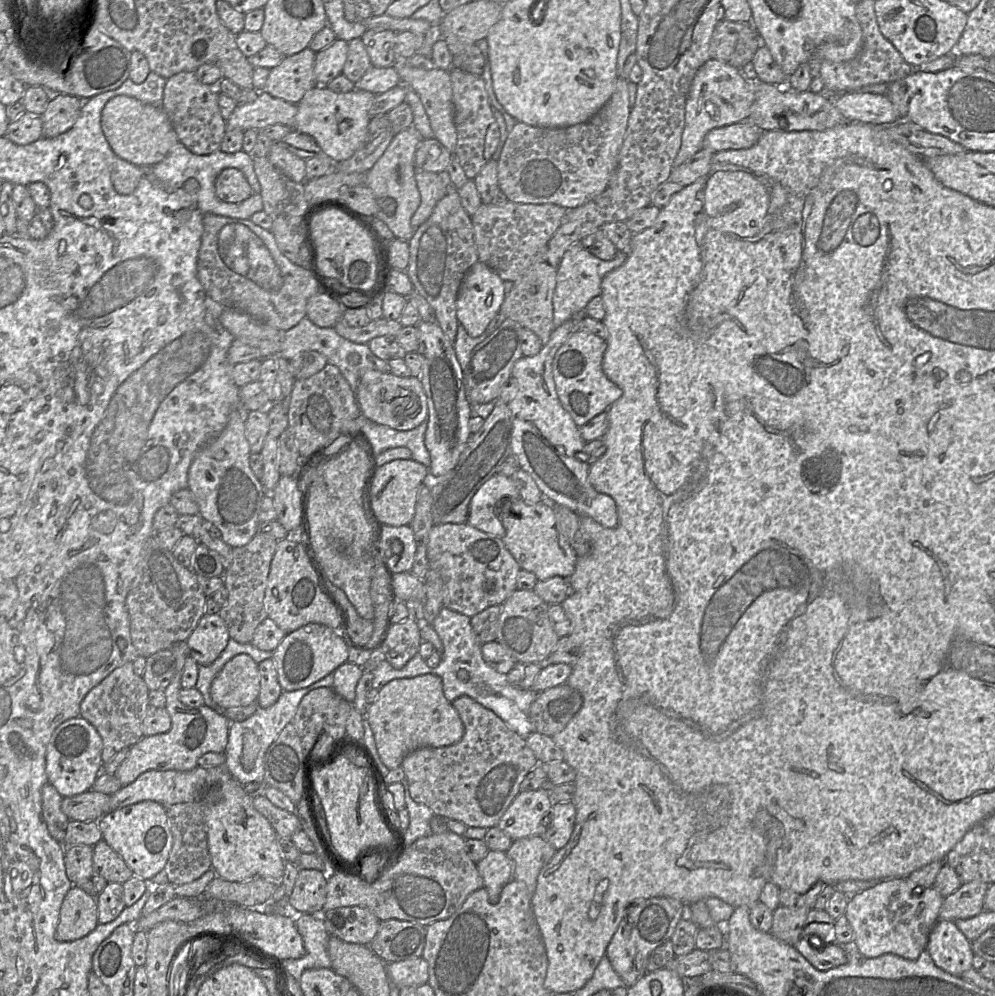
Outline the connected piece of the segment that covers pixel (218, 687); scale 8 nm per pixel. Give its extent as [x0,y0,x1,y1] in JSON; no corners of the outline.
[210,654,259,709]

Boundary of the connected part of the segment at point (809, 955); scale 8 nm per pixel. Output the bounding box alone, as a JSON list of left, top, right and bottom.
[794,937,848,971]

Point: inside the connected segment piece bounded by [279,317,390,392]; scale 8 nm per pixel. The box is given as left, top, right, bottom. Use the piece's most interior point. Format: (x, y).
(352, 359)

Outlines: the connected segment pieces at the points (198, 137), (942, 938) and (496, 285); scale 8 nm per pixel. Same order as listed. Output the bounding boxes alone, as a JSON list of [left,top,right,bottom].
[[162,71,226,155],[926,919,974,977],[456,261,505,337]]

